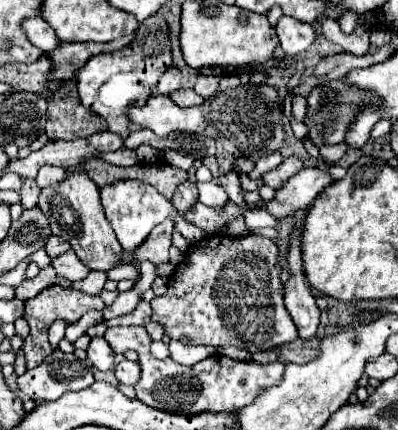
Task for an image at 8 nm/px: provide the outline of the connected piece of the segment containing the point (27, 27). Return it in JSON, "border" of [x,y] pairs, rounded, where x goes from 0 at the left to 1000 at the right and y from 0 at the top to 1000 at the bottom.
{"border":[[[103,37],[63,42],[58,70],[68,79],[68,93],[83,107],[93,107],[98,116],[108,116],[108,121],[128,121],[128,116],[138,116],[148,107],[148,93],[143,93],[133,65]]]}

